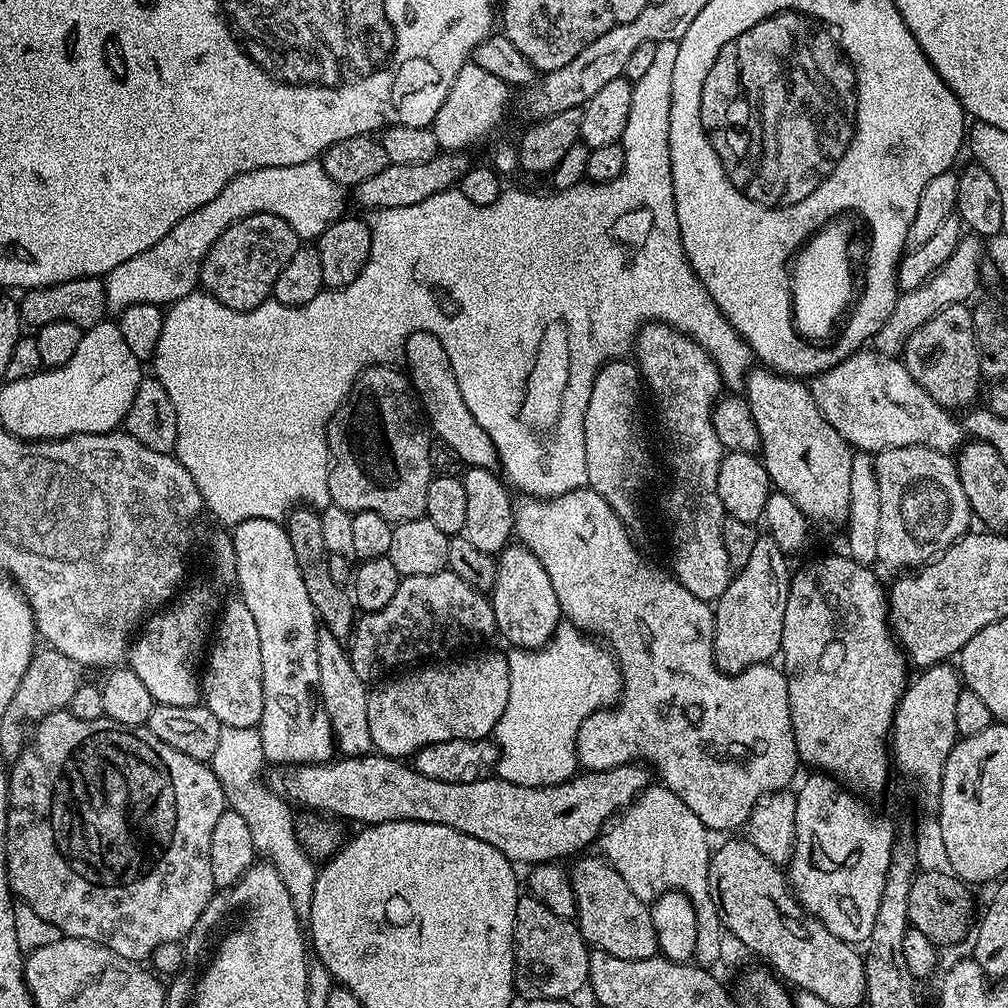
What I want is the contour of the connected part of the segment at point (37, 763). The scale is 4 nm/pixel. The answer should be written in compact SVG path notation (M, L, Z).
M67 710L51 712L35 725L36 733L31 733L18 759L11 761L8 773L8 817L6 818L6 866L8 886L13 897L34 910L46 922L58 926L58 930L73 940L89 940L95 944L122 954L122 958L144 962L151 957L158 946L166 942L180 944L194 930L194 922L202 918L202 910L211 902L217 891L214 874L210 874L210 838L214 835L214 825L226 810L224 791L213 774L211 767L203 760L195 760L174 746L166 746L147 727L124 728L110 719L87 720L74 718Z

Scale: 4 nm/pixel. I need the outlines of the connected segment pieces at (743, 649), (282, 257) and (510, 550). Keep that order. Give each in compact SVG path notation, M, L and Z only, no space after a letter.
M757 535L746 566L739 568L720 599L715 601L712 658L721 672L738 676L756 664L769 663L772 655L780 652L790 579L788 560L771 536Z
M265 212L234 222L218 242L210 246L202 262L199 287L222 302L222 306L230 306L230 310L254 310L272 296L272 287L274 282L278 282L278 274L282 274L282 266L286 266L301 247L302 240L296 235L297 229L290 227L282 218Z
M519 542L509 543L508 547L498 556L496 570L496 585L490 593L494 618L496 619L497 633L512 643L513 649L517 648L543 648L548 645L556 635L556 629L561 627L562 613L558 606L558 594L554 594L554 586L550 583L550 574L546 574L542 562L534 558L534 554Z

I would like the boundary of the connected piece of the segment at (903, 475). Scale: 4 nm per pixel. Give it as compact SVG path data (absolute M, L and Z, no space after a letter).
M919 444L905 448L885 448L875 457L878 490L882 494L882 519L878 521L878 561L888 568L916 570L936 559L955 540L969 531L973 523L972 507L962 490L956 461L951 455L921 448Z

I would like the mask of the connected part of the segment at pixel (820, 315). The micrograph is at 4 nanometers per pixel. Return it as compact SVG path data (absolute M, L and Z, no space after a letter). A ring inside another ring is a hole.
M840 208L840 212L828 212L824 220L820 220L824 228L816 232L816 240L804 248L804 256L800 256L800 268L796 268L796 320L800 320L800 332L805 338L827 342L832 336L832 323L836 316L842 318L842 328L852 328L852 320L856 320L856 312L860 312L860 304L868 300L868 291L862 282L847 284L844 281L844 259L860 260L862 276L872 276L872 240L876 240L876 232L872 232L872 220L860 212L860 208ZM856 218L864 222L864 238L846 244L846 226Z

